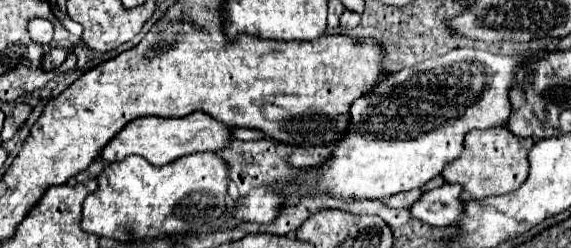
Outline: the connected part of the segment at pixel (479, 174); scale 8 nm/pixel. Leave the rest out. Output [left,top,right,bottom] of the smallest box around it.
[442,126,534,200]

